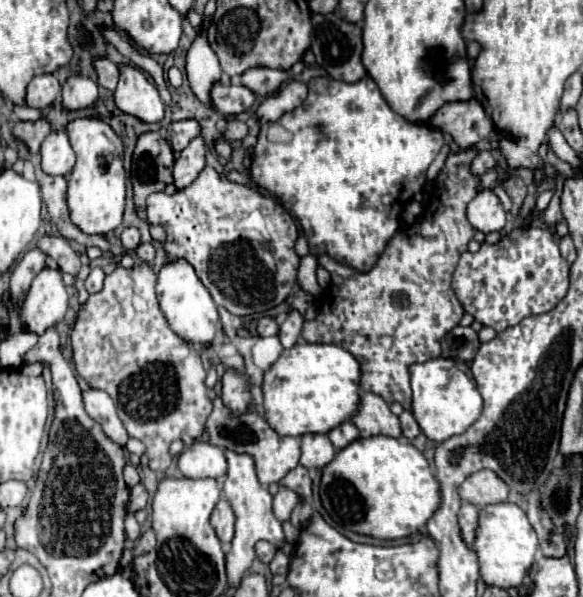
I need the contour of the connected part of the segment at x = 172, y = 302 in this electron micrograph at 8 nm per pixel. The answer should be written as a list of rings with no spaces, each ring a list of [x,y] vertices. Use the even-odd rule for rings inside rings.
[[[184,259],[168,263],[162,267],[158,273],[158,283],[156,283],[156,293],[160,301],[160,309],[170,325],[170,329],[182,337],[188,343],[200,343],[202,347],[210,347],[216,331],[218,331],[218,309],[208,293],[208,289],[202,285],[202,281],[196,277],[194,269],[190,263]]]

